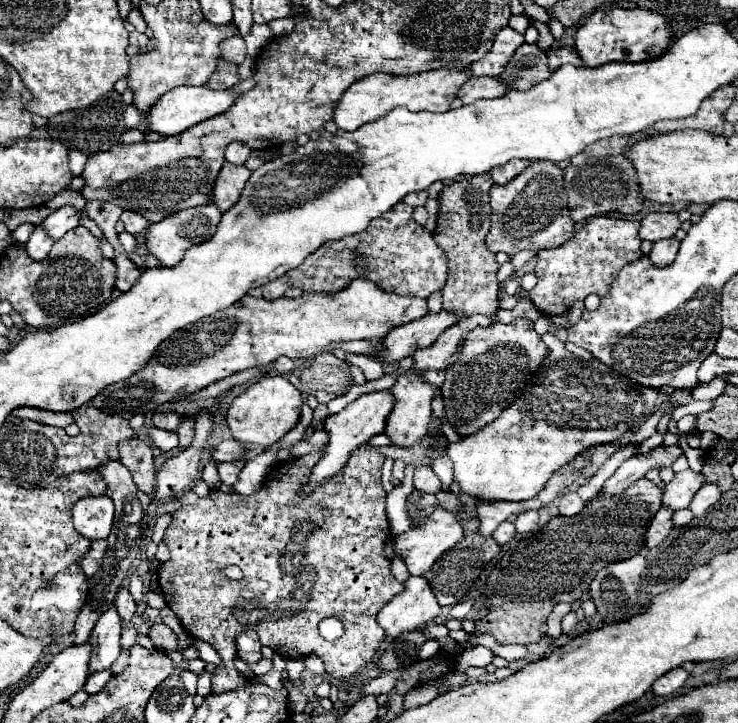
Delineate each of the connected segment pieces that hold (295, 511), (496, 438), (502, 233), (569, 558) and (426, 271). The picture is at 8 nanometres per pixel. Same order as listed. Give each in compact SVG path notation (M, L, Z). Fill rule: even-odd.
M357 448L349 456L345 468L301 500L297 492L309 478L313 464L317 464L317 450L311 450L303 462L285 460L275 462L263 482L263 486L251 494L225 494L211 490L205 498L197 498L193 492L181 496L181 508L171 514L171 524L165 530L163 542L167 544L171 558L157 570L157 582L165 596L167 606L177 614L185 630L209 642L223 658L225 666L219 666L211 676L213 692L229 692L246 684L244 674L233 666L235 636L243 630L255 630L261 644L273 648L283 658L301 658L317 654L329 676L347 680L359 672L377 654L379 644L385 640L385 632L377 624L379 610L403 590L403 584L391 576L391 562L383 556L383 546L389 536L389 520L385 512L385 490L381 486L381 468L385 456L375 448ZM235 564L243 570L241 580L231 580L223 570ZM327 616L335 616L343 622L345 634L339 640L327 642L319 634L319 622Z
M545 334L543 342L547 344L549 352L541 362L541 368L533 374L531 388L527 394L519 394L509 408L501 412L499 418L489 422L485 428L477 430L471 436L461 438L457 444L449 444L445 454L451 458L455 466L455 480L461 484L465 494L481 500L529 500L535 498L549 482L551 474L571 462L577 454L585 452L591 446L617 442L625 432L633 430L657 412L659 406L659 390L635 384L633 380L621 376L613 368L601 364L599 360L581 360L571 354L565 344L555 338L553 334Z
M533 162L507 186L493 186L491 210L487 248L491 252L505 252L509 258L527 248L557 248L575 234L575 222L571 220L567 208L563 170L559 170L553 162Z
M647 478L637 480L633 486L629 486L621 496L605 496L597 494L593 500L585 504L585 508L571 518L557 516L549 520L539 532L515 538L507 542L501 548L501 554L493 562L493 570L487 578L487 584L481 586L481 594L485 598L487 614L475 622L473 636L479 634L491 634L499 644L535 644L547 634L547 616L551 614L553 606L559 602L577 602L587 590L593 580L593 576L605 568L605 564L613 564L617 560L625 560L629 556L635 556L645 546L645 534L647 528L661 508L661 490L649 482Z
M395 204L389 212L385 212L385 216L371 220L365 232L323 244L315 254L307 256L301 266L265 284L263 298L281 298L287 288L301 288L305 292L337 292L343 290L353 278L367 278L387 292L427 298L445 286L449 266L445 252L435 244L431 232L419 226L411 216L413 208L409 204Z

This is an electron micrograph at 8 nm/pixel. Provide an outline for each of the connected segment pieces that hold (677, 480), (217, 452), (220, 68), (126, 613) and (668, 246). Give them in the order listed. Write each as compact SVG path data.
M683 470L675 474L675 478L667 484L663 492L663 504L671 506L673 510L687 508L695 496L695 492L705 484L705 476L701 472Z
M225 440L225 442L219 442L211 448L213 462L231 462L237 458L245 458L245 452L237 440Z
M219 60L215 74L209 78L207 88L211 90L219 90L219 88L233 88L235 84L239 84L241 78L237 76L237 64L227 62L227 60Z
M119 588L117 598L115 598L115 608L117 608L121 620L131 620L133 614L137 612L137 602L127 588Z
M677 238L657 240L657 242L653 244L653 250L649 252L649 258L651 258L651 262L653 262L657 268L665 268L665 266L669 266L669 264L675 260L677 250L679 250L679 240L677 240Z

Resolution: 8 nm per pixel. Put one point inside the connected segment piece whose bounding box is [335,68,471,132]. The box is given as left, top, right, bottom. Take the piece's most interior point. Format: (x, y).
(371, 97)

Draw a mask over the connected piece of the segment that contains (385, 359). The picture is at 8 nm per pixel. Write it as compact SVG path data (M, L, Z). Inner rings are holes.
M441 310L399 326L385 336L383 352L377 354L375 360L381 364L395 364L405 356L413 356L417 348L431 346L441 332L445 332L451 324L457 324L461 318L465 316L455 316L455 312Z

